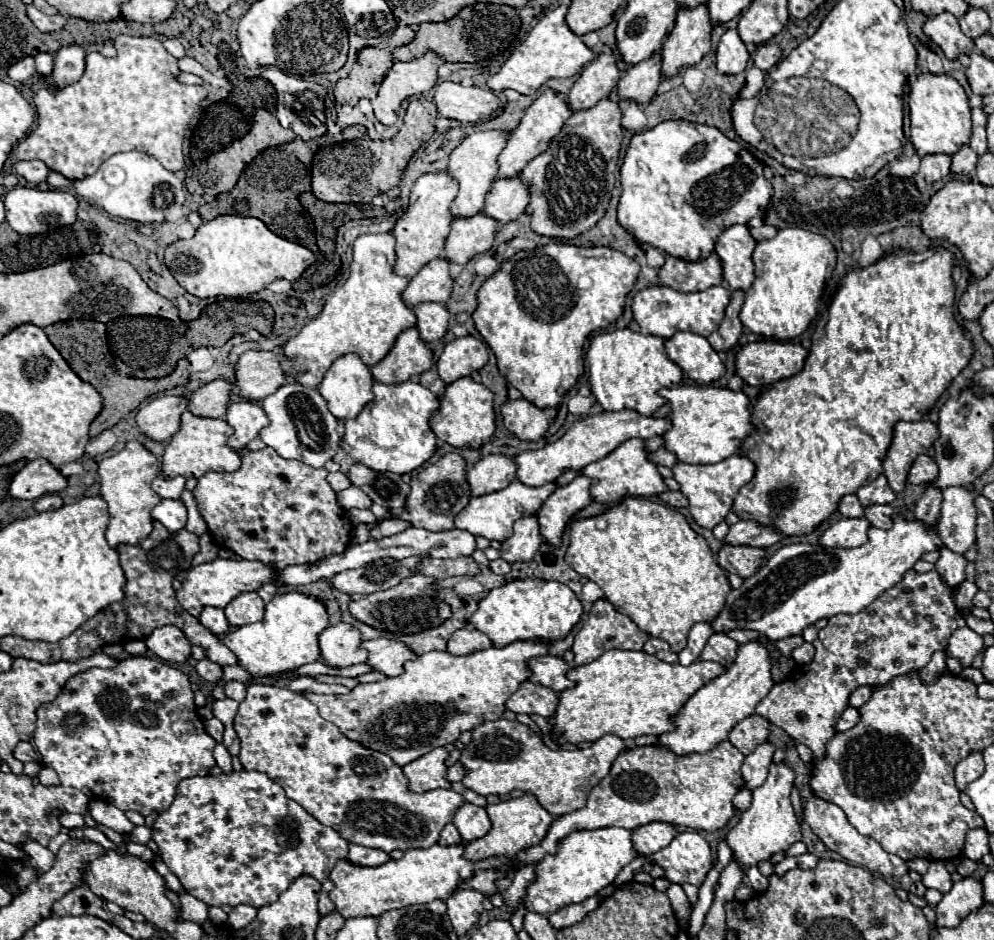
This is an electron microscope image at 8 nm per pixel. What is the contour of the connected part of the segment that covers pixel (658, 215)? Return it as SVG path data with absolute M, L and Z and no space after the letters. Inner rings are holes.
M663 121L659 123L657 127L651 127L643 133L635 133L629 147L627 147L627 153L625 153L625 159L623 159L623 165L621 165L621 199L619 199L619 207L617 207L617 217L619 217L619 225L623 229L627 229L635 241L639 243L647 243L647 245L653 245L673 257L679 257L679 259L685 259L685 261L699 261L707 255L713 253L713 247L715 247L715 241L717 237L731 225L747 225L753 217L763 217L765 215L765 209L771 201L771 193L773 193L773 187L771 183L763 177L763 165L745 149L741 147L737 141L731 141L727 139L719 129L715 127L709 127L709 125L699 125L699 123L691 123L691 121Z

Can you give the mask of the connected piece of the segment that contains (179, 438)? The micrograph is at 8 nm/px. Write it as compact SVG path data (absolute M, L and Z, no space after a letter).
M189 411L181 415L181 429L171 437L169 445L165 447L163 453L163 475L167 479L183 475L185 479L189 477L203 477L209 471L217 473L227 473L227 471L237 471L241 467L241 457L237 451L227 447L227 437L233 433L229 423L225 419L205 419L205 417L195 417Z

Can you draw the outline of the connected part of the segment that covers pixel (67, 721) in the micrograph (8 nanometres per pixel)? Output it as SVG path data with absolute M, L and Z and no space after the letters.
M129 657L129 659L119 661L111 669L93 667L93 669L87 669L83 673L73 675L65 683L65 687L61 689L61 693L57 695L55 701L45 703L45 705L41 705L37 709L37 729L35 729L35 735L33 735L33 745L37 747L37 751L41 755L41 761L47 763L47 765L51 765L57 771L61 785L75 787L75 789L83 791L87 797L109 801L115 807L119 807L121 811L137 811L143 817L147 817L151 813L163 813L165 809L169 809L169 805L175 799L177 785L179 785L181 779L195 777L195 775L209 775L209 769L215 765L213 749L215 749L217 741L211 735L207 735L207 731L203 727L203 721L197 715L197 707L193 703L193 691L191 691L189 679L179 669L167 665L167 663L159 661L159 659L151 659L151 657Z

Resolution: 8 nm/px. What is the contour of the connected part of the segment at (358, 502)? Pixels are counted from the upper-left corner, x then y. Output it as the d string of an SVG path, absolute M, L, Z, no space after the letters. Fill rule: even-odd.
M355 485L343 489L337 493L337 503L349 511L349 509L369 509L371 507L371 499Z

